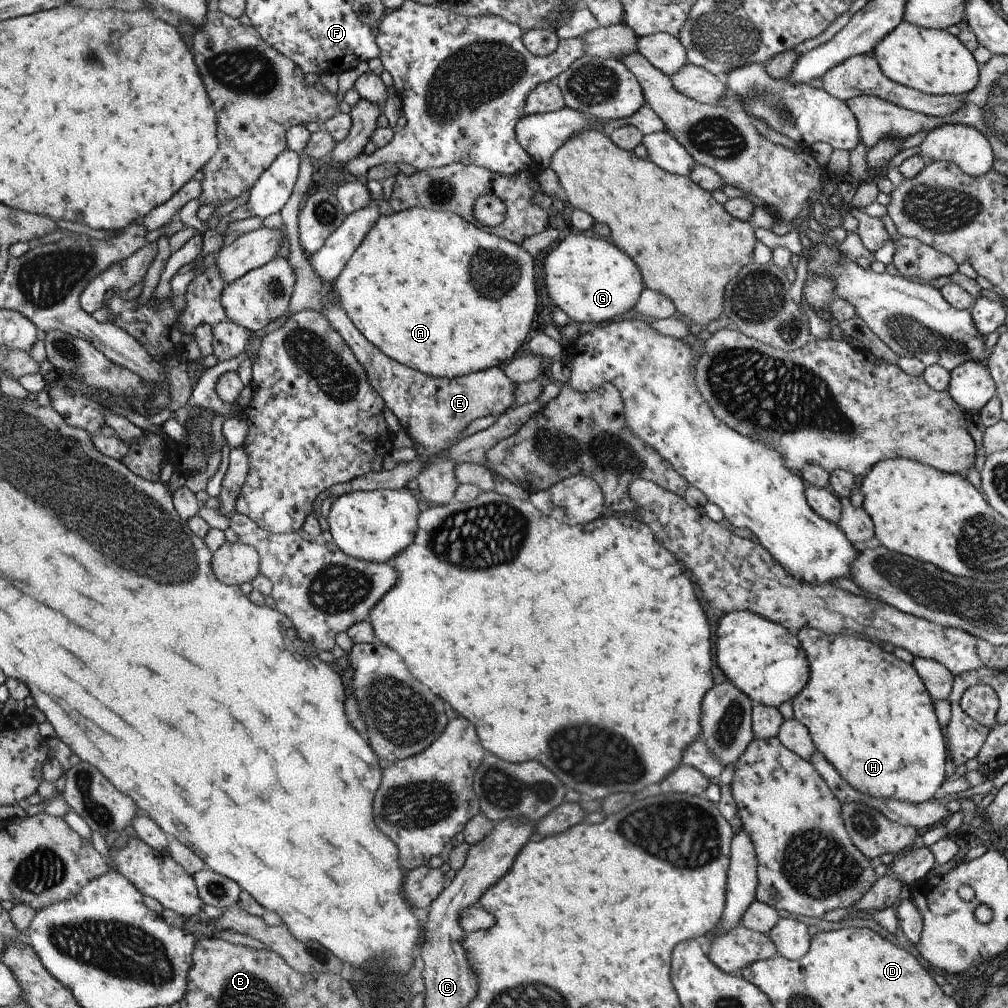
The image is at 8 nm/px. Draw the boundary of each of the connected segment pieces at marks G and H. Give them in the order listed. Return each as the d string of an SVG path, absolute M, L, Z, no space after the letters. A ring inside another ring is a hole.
M568 231L564 240L544 258L544 286L554 304L576 322L604 322L618 320L633 313L640 293L646 288L637 264L614 243L601 238L590 238L584 233Z
M804 627L797 634L798 640L806 653L809 662L809 679L806 686L793 698L794 718L799 720L808 730L814 743L815 750L820 751L832 766L840 773L840 776L863 795L883 799L896 799L910 801L911 803L925 803L934 799L934 794L944 783L944 778L949 774L946 763L945 737L940 729L940 722L934 713L935 703L931 699L925 684L918 676L917 670L912 663L902 662L893 652L884 651L877 642L860 638L860 635L835 635L826 634L816 628Z

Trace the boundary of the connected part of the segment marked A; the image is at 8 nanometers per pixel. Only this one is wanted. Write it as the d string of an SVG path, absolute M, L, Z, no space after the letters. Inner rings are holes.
M412 207L388 216L381 214L377 218L360 246L352 254L352 258L348 260L342 272L332 284L332 288L336 290L339 304L347 312L350 320L387 357L431 377L453 379L500 366L506 360L513 358L522 345L526 345L526 338L532 330L532 322L534 322L534 314L536 314L536 306L538 306L534 259L520 243L513 243L504 237L499 237L492 230L464 220L456 213L446 210Z

